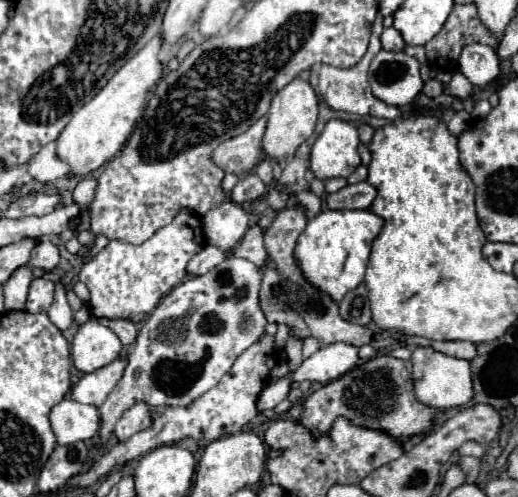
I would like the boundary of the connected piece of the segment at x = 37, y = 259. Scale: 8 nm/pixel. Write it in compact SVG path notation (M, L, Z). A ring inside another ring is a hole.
M41 238L31 252L29 266L51 272L57 268L57 264L59 264L59 248L49 238Z

